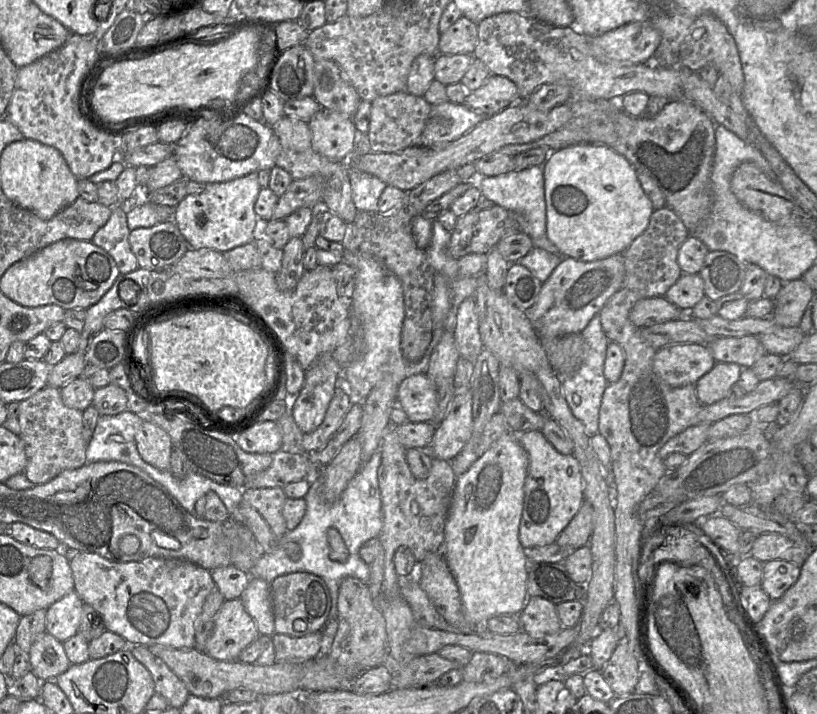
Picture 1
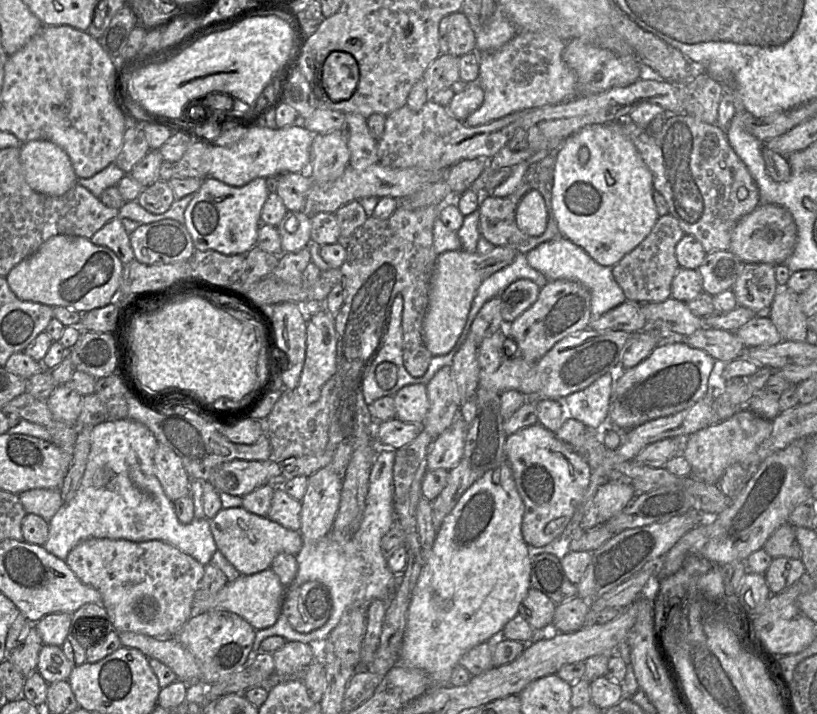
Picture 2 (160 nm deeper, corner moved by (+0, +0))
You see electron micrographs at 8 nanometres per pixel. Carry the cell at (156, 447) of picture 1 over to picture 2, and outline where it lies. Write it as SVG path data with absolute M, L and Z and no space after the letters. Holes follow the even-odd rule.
M158 444L153 462L155 474L169 499L174 501L190 494L191 478L180 457L171 448Z

